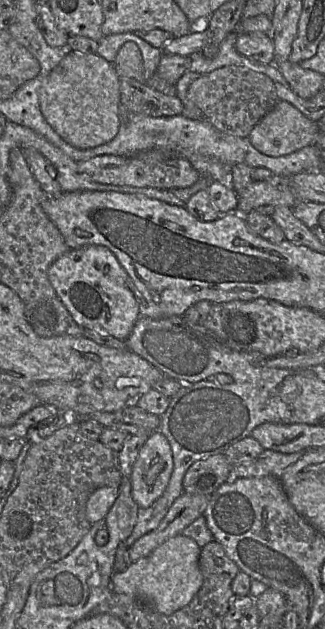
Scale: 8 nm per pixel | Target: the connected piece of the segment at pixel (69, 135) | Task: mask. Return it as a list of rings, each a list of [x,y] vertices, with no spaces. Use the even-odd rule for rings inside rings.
[[[70,50],[40,87],[42,114],[53,130],[75,148],[105,144],[120,128],[120,79],[113,64],[97,53]]]

